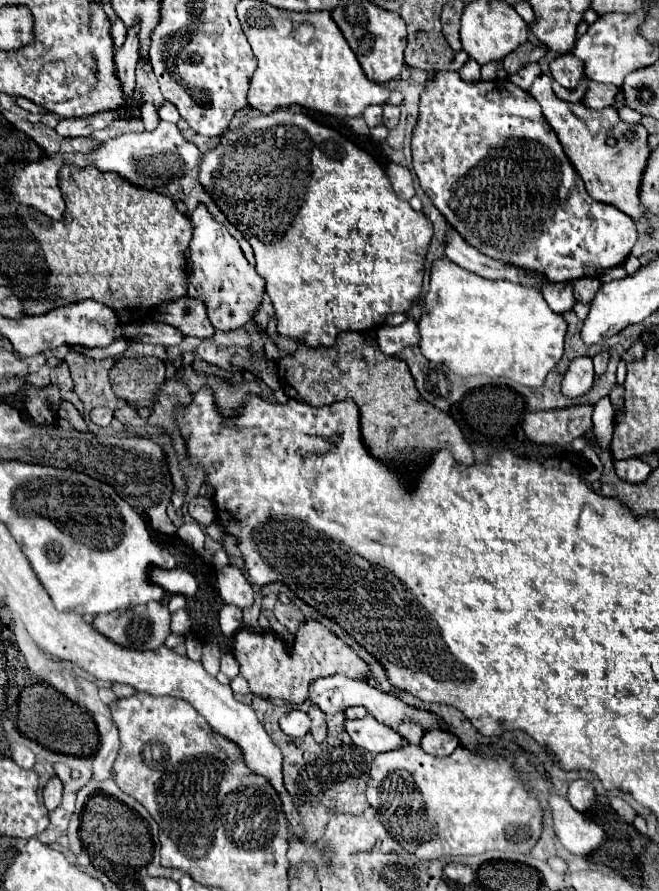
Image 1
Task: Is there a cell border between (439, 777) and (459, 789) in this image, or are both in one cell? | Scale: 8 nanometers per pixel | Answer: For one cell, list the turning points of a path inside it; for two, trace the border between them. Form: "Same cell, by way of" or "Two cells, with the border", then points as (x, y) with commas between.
Same cell, by way of (450, 783)

